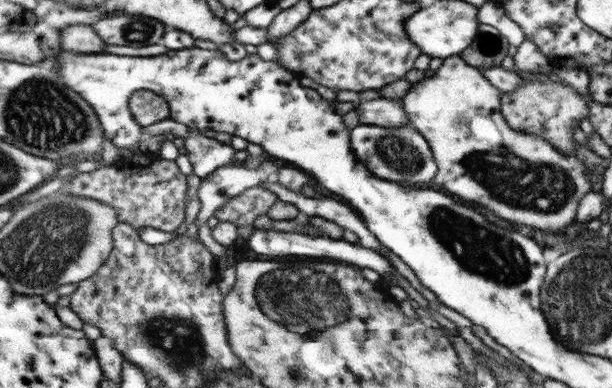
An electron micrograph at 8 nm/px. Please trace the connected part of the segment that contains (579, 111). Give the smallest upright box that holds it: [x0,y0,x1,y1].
[500,80,590,155]

